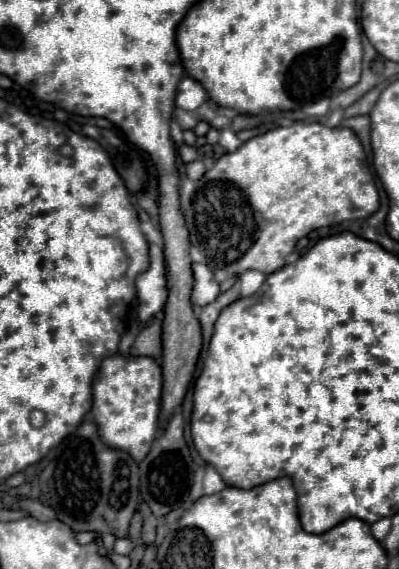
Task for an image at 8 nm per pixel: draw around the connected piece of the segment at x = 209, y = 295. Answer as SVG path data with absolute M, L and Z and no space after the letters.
M193 264L193 276L195 284L193 284L191 302L197 306L211 304L219 296L219 284L215 280L215 274L209 270L207 264Z

